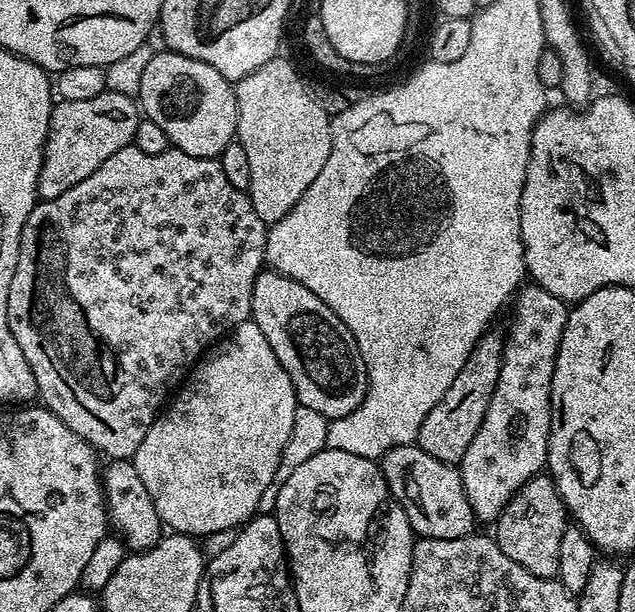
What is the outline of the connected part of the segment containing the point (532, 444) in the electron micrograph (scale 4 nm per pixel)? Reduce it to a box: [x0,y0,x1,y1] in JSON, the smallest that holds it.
[458,283,570,523]

